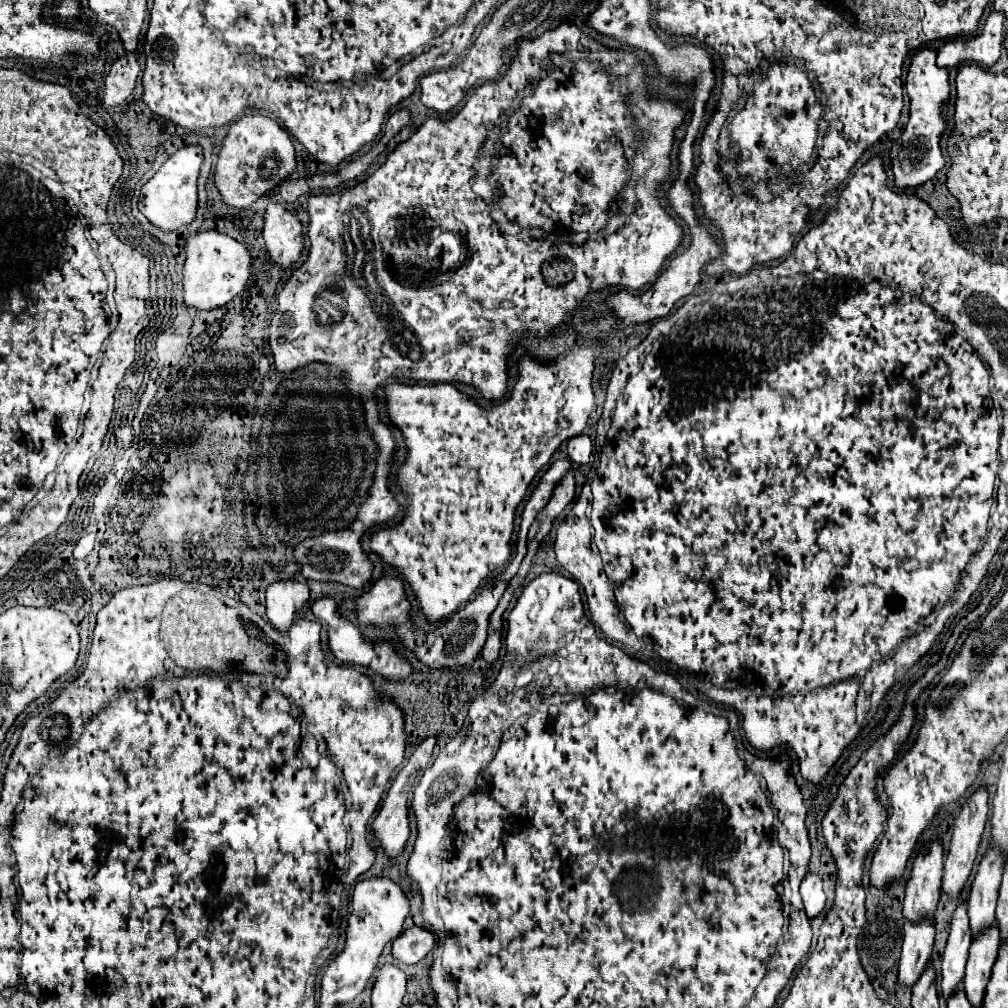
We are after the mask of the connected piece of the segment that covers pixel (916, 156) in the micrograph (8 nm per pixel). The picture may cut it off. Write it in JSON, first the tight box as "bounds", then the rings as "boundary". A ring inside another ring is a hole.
{"bounds":[888,48,950,192],"boundary":[[[920,48],[914,58],[910,72],[906,76],[906,92],[910,98],[910,120],[900,134],[900,138],[892,144],[888,152],[888,160],[892,162],[894,188],[898,192],[906,192],[918,188],[936,178],[936,174],[944,168],[944,156],[940,150],[940,138],[948,128],[946,120],[946,102],[950,98],[950,82],[948,72],[936,66],[936,50]]]}

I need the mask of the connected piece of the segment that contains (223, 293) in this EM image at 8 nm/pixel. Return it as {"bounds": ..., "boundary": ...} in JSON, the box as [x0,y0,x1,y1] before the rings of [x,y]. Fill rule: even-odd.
{"bounds":[184,232,250,310],"boundary":[[[200,232],[192,234],[184,244],[184,302],[190,310],[214,310],[226,306],[234,296],[238,296],[250,276],[250,254],[244,244],[220,232]]]}

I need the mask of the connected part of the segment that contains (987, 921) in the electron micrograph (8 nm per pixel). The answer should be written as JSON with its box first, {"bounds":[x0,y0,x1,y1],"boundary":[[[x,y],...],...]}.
{"bounds":[968,848,1004,938],"boundary":[[[988,848],[986,856],[980,862],[978,874],[972,882],[968,896],[968,918],[972,938],[980,936],[994,924],[994,908],[998,900],[998,884],[1002,880],[1004,858],[998,848]]]}

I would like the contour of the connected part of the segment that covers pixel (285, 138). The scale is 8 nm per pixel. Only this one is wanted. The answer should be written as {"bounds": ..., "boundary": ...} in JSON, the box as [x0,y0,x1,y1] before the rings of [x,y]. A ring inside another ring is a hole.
{"bounds":[214,114,296,210],"boundary":[[[246,114],[232,124],[218,152],[214,186],[218,188],[222,202],[236,210],[250,208],[258,198],[268,196],[280,182],[288,180],[296,170],[294,146],[284,128],[268,116]]]}

